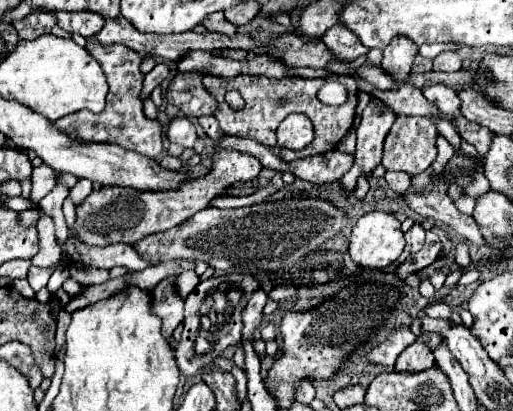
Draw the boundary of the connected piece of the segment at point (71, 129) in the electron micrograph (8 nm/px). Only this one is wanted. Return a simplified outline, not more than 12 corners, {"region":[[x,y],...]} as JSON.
{"region":[[93,39],[87,51],[109,83],[107,107],[57,121],[67,135],[155,159],[159,119],[143,113],[139,53]]}

